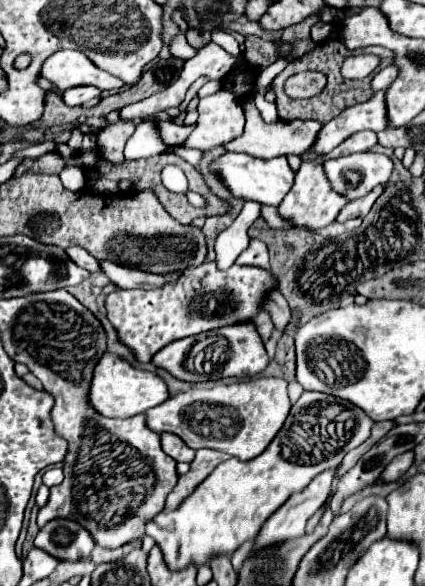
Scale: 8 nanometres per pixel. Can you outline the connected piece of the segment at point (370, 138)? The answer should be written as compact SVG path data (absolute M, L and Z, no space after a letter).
M361 131L361 133L355 133L353 137L345 139L333 151L329 151L329 153L325 153L321 157L315 157L313 161L317 161L317 165L323 165L325 161L329 161L333 157L351 155L351 153L357 153L357 151L371 151L375 145L377 145L377 135L373 131Z

